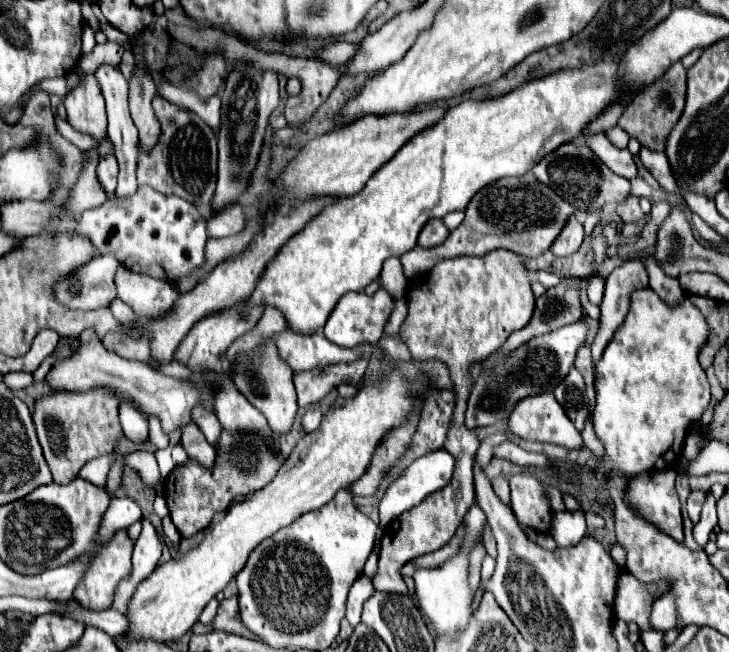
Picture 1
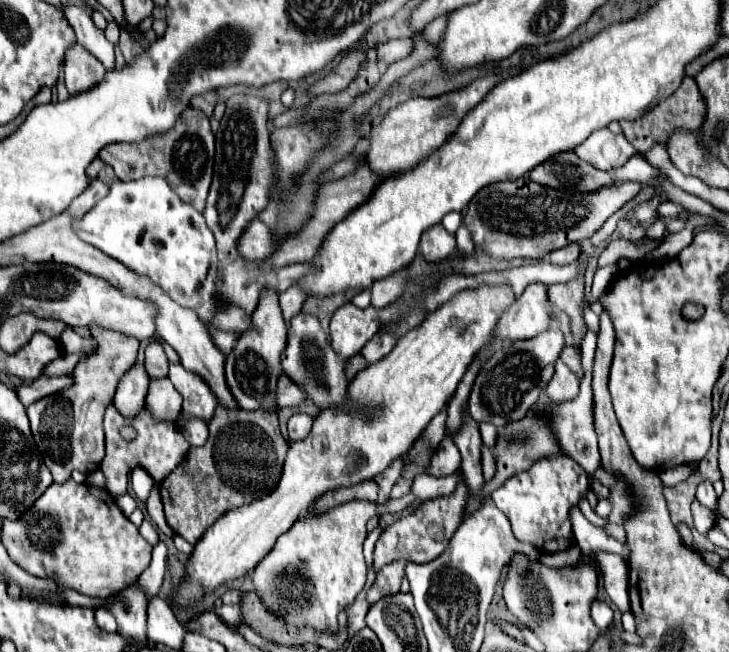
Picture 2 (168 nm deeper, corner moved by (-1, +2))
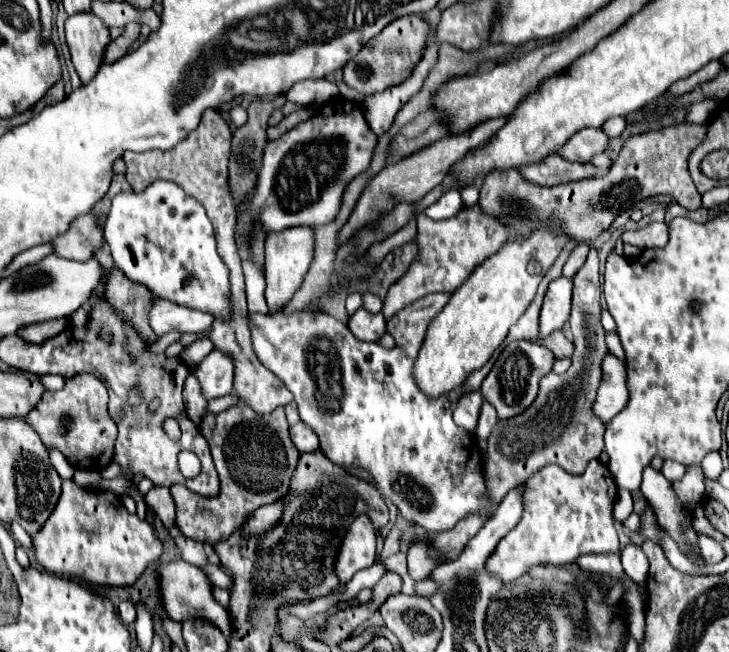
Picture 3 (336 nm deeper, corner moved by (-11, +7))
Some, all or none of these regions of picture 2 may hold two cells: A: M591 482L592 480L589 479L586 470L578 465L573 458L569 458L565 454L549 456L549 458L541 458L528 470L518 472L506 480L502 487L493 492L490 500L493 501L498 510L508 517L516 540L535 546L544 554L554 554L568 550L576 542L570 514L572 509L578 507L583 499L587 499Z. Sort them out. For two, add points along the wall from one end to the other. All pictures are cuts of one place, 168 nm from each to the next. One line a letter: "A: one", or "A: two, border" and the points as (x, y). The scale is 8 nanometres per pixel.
A: one

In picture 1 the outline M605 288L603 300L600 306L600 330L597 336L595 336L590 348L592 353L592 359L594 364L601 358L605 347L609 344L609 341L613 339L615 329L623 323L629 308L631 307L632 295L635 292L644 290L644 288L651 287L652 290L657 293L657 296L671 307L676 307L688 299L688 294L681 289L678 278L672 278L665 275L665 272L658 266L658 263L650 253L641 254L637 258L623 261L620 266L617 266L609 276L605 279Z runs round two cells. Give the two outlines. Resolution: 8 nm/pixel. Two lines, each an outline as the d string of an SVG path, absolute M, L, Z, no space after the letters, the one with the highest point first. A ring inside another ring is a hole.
M650 253L641 254L641 258L649 273L649 287L657 293L657 296L671 307L676 307L688 299L688 294L681 289L678 278L665 275L658 263Z
M641 256L623 261L605 279L603 300L600 306L600 330L590 348L594 364L601 358L605 347L613 339L615 329L623 323L632 295L649 287L649 273Z

